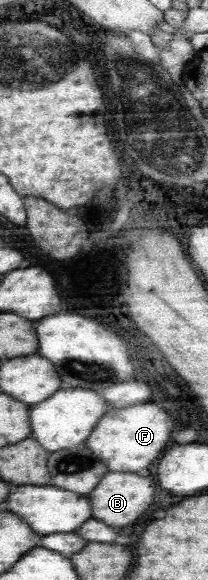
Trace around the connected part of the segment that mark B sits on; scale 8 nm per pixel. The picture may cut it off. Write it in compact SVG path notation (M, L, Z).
M109 471L97 489L89 495L89 501L93 501L93 517L111 525L111 527L125 527L133 525L135 519L139 519L153 503L155 497L155 481L151 477L141 477L137 473L113 473Z

